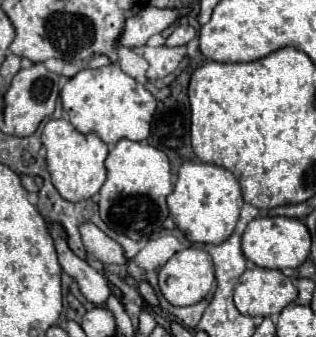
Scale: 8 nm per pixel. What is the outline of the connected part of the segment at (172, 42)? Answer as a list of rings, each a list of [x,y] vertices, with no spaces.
[[[184,21],[184,23],[180,23],[180,25],[174,29],[174,33],[166,39],[166,45],[168,45],[168,47],[186,45],[186,43],[192,41],[194,37],[196,37],[196,29]]]

